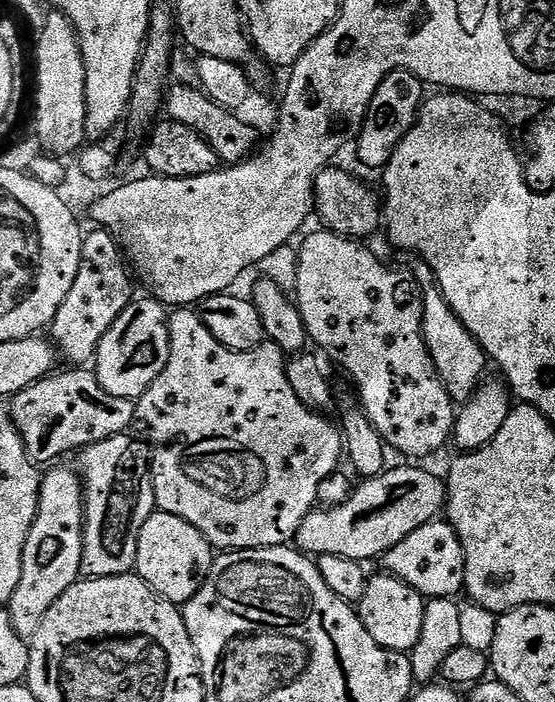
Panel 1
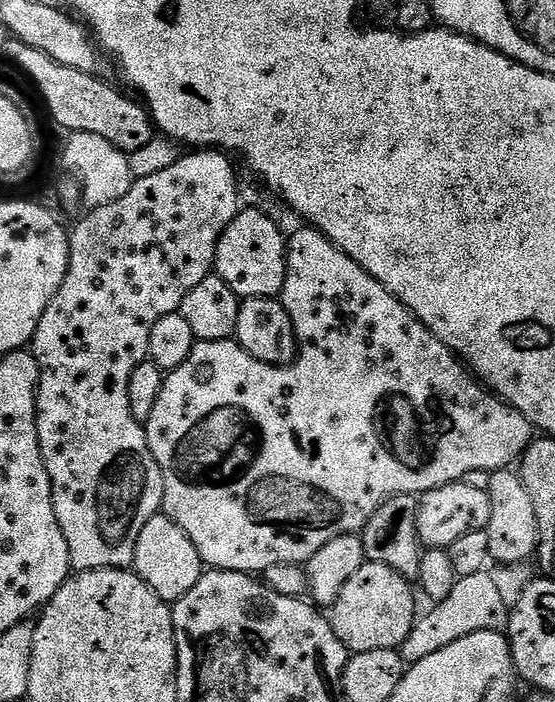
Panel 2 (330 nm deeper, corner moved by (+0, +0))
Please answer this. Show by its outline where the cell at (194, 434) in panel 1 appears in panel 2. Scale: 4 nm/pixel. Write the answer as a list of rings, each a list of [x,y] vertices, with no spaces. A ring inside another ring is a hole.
[[[304,226],[301,232],[291,233],[287,241],[287,276],[280,295],[281,304],[295,322],[298,355],[290,364],[275,368],[272,364],[258,362],[241,348],[235,339],[197,340],[190,350],[190,358],[164,377],[162,394],[150,410],[150,418],[144,425],[148,445],[162,470],[164,479],[163,515],[168,516],[194,542],[201,561],[209,569],[221,572],[247,572],[262,574],[270,566],[279,564],[303,565],[330,538],[342,534],[360,534],[370,518],[388,500],[396,496],[423,494],[447,484],[463,481],[470,470],[482,470],[489,474],[515,465],[534,439],[532,423],[524,415],[505,404],[493,394],[465,365],[456,353],[448,349],[434,333],[424,325],[409,308],[382,282],[378,282],[354,258],[347,256],[338,245],[324,237],[324,233]]]

